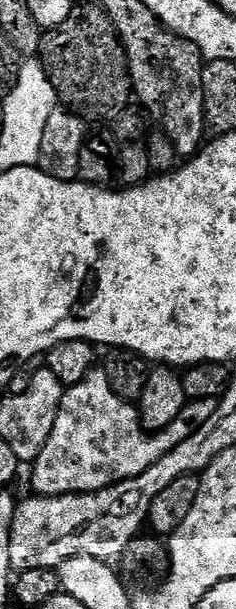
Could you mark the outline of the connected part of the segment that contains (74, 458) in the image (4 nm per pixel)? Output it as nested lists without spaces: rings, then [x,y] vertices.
[[[103,370],[91,371],[83,382],[66,387],[51,438],[47,438],[43,450],[31,464],[32,491],[38,496],[98,492],[127,478],[135,478],[155,466],[163,454],[171,454],[179,442],[187,442],[216,409],[217,400],[189,400],[171,426],[150,434],[141,425],[138,409],[111,390],[107,374]]]

